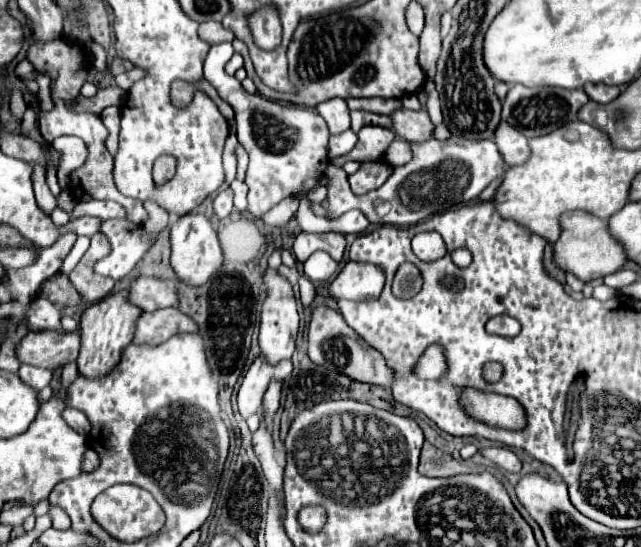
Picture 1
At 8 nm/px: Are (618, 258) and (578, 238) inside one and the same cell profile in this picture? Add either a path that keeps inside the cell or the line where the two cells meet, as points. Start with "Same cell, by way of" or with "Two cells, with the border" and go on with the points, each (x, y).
Same cell, by way of (597, 255)

